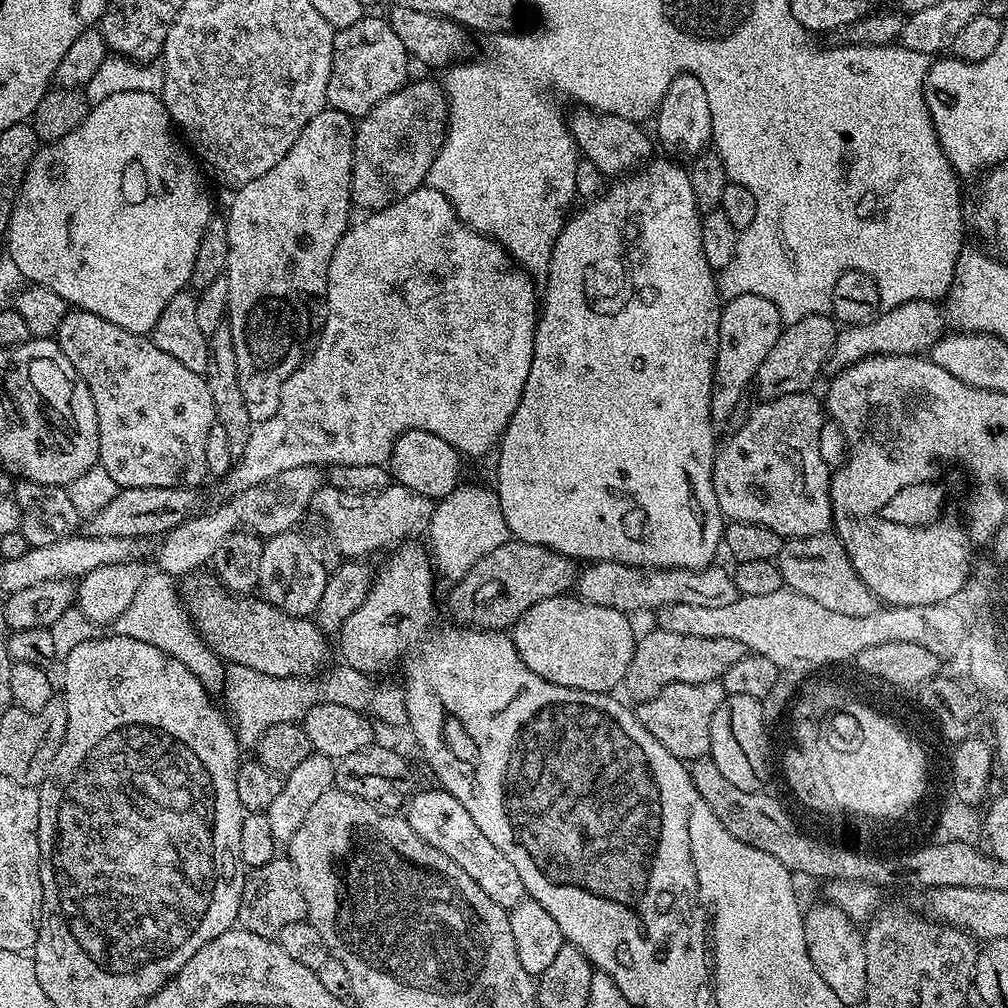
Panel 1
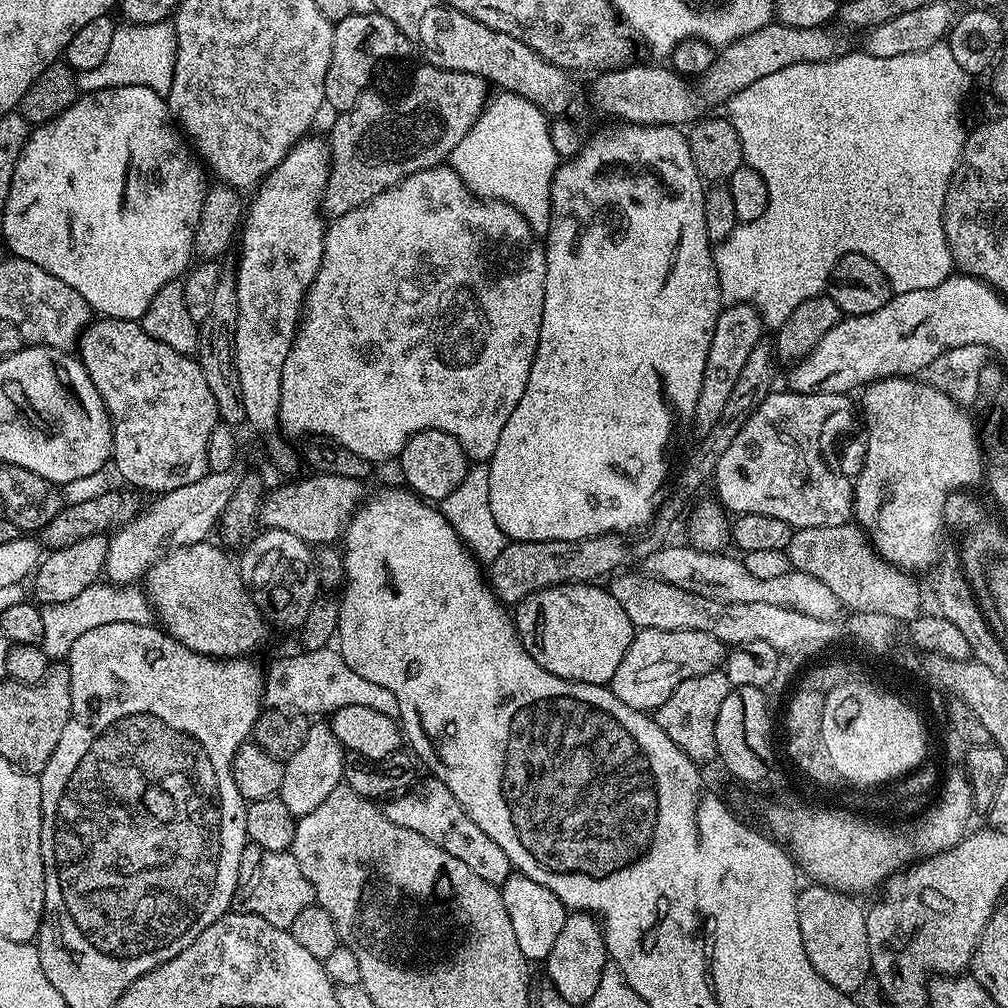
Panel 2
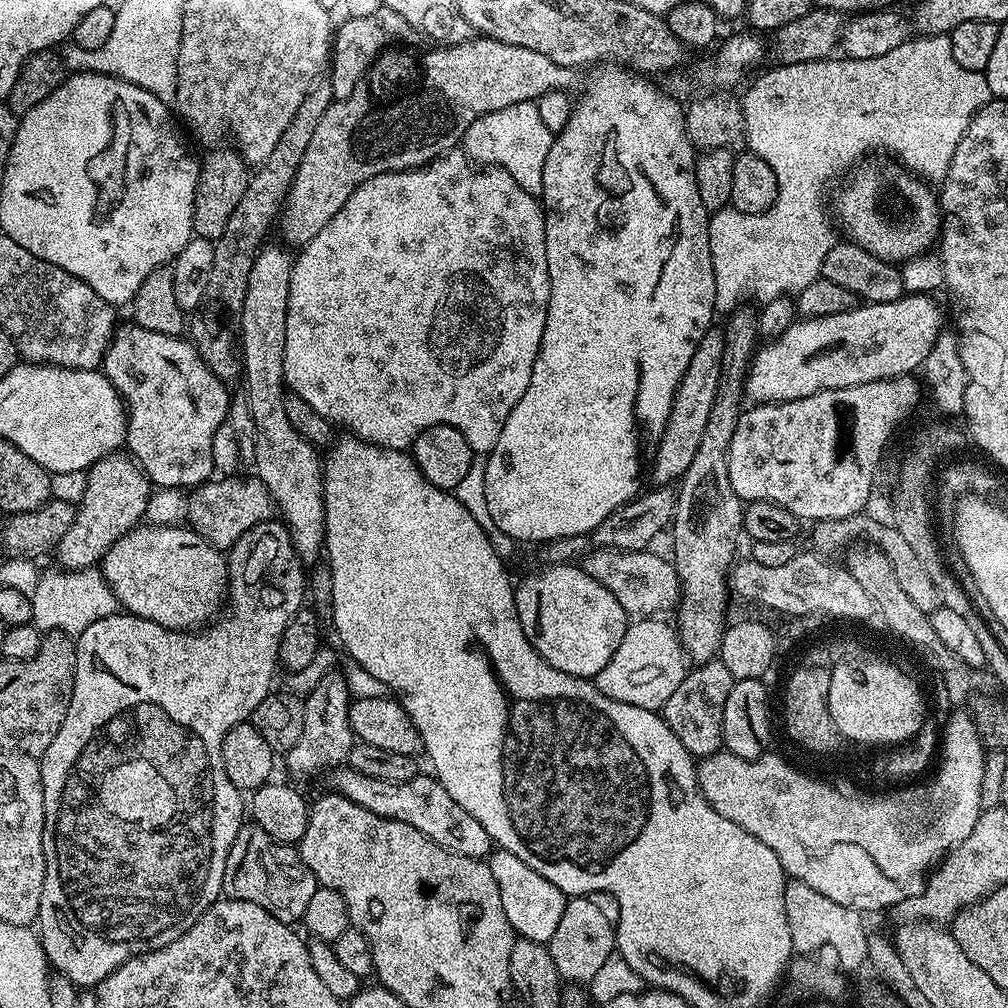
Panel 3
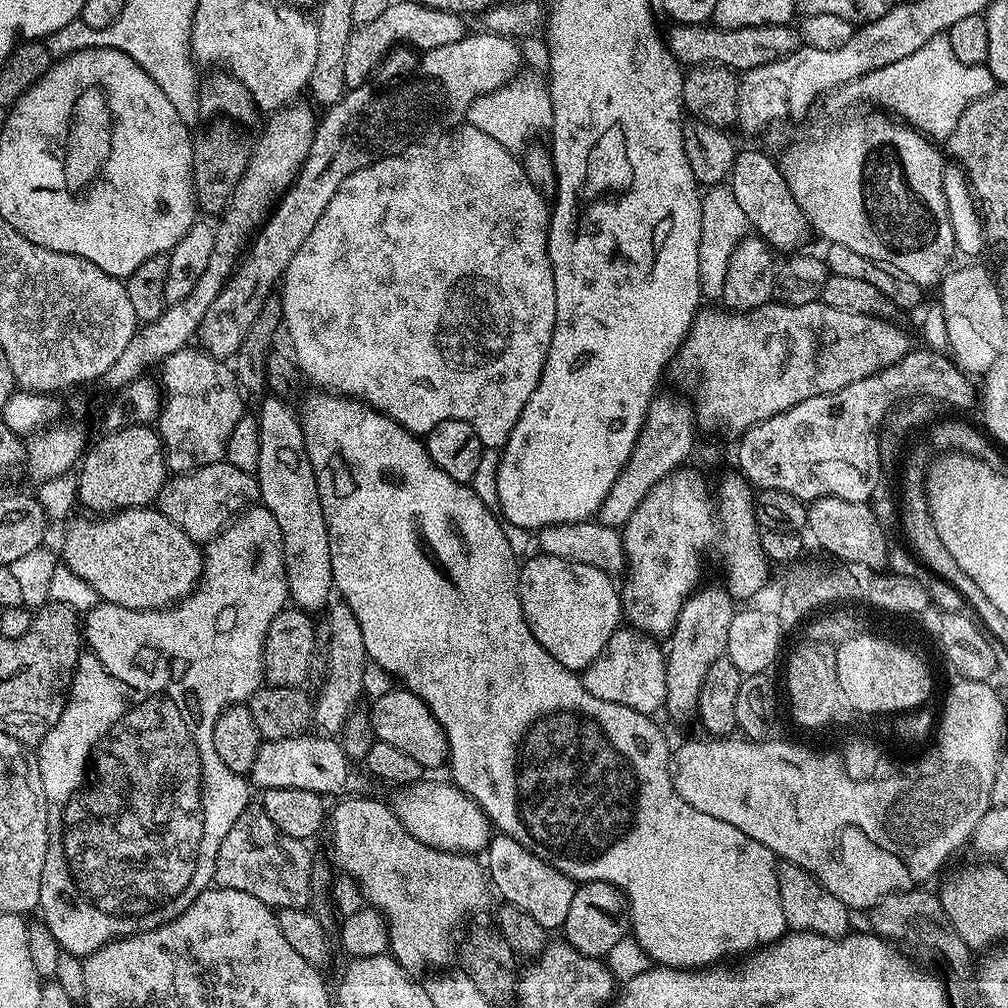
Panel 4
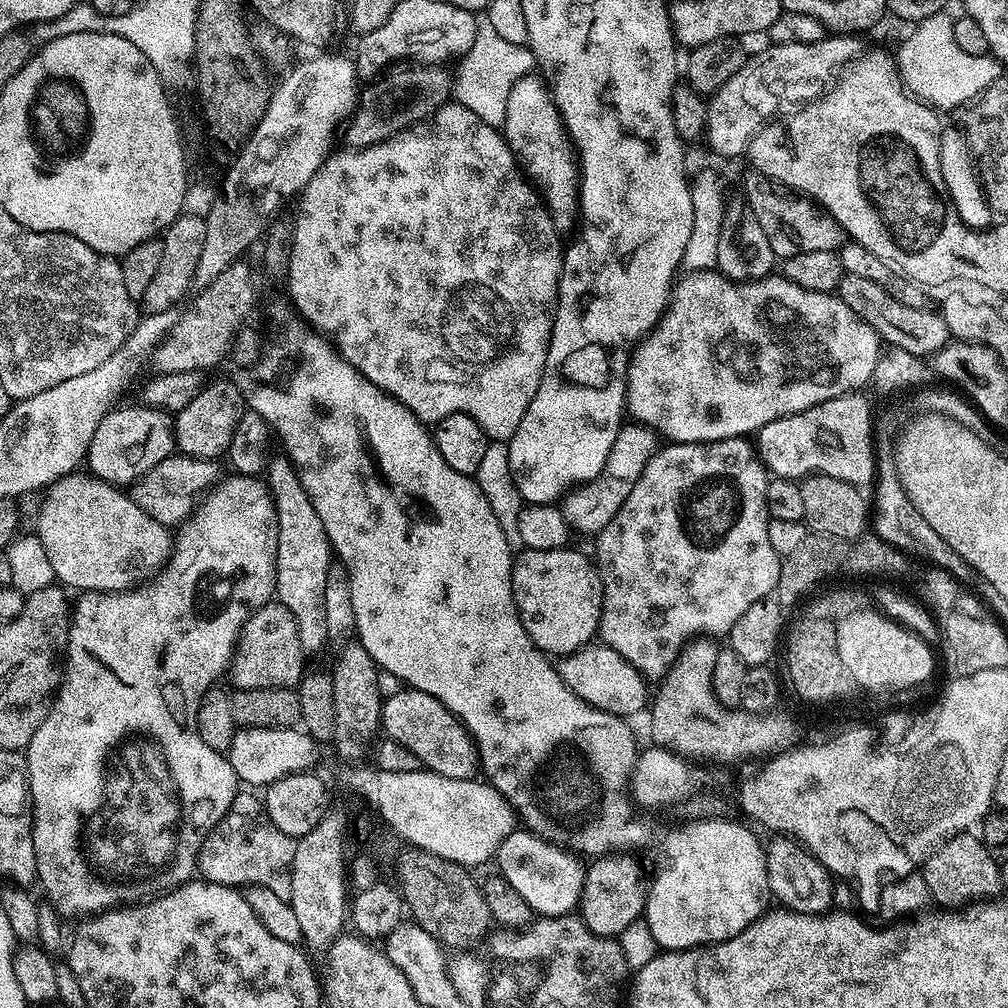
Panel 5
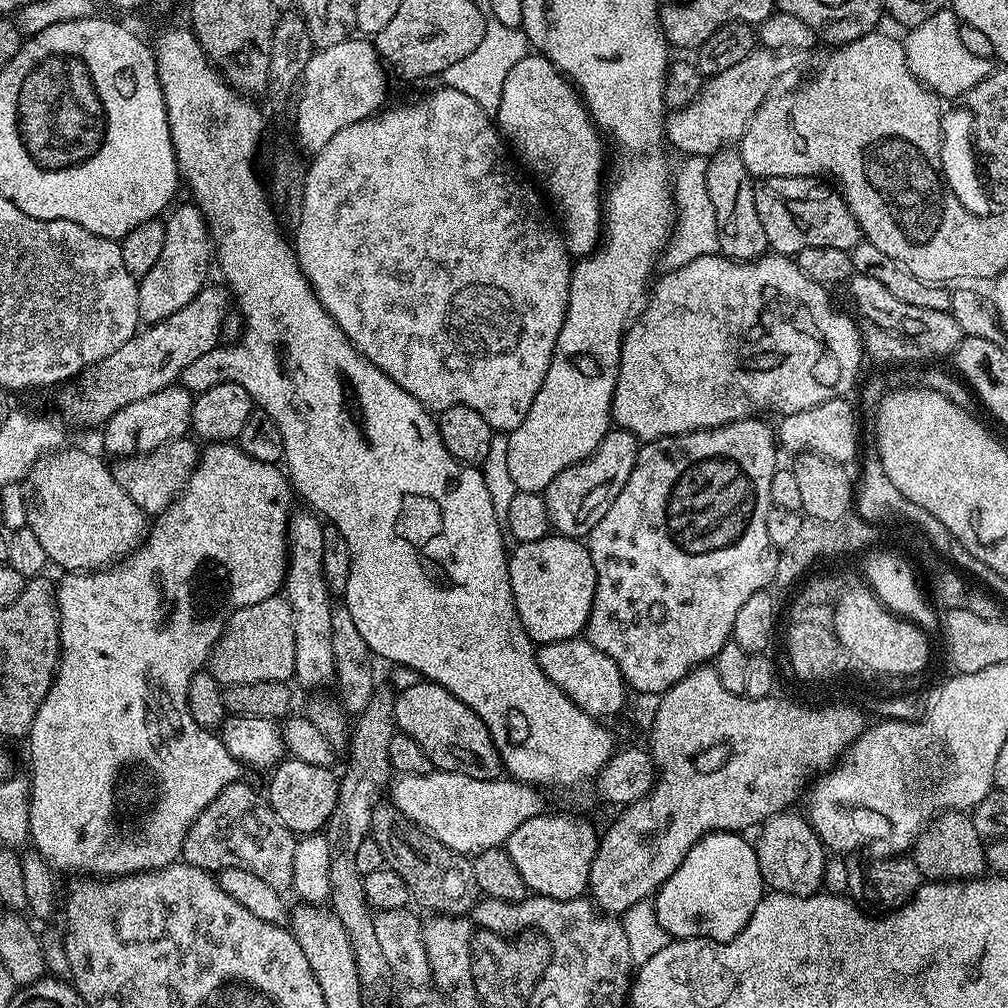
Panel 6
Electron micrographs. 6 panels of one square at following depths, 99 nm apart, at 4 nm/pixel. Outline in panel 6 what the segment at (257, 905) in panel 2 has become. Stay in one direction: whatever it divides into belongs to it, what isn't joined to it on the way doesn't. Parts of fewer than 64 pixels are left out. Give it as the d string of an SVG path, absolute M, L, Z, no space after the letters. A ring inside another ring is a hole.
M237 782L226 786L202 814L190 826L190 830L184 839L183 863L193 864L196 868L202 868L205 872L219 874L226 870L242 870L254 875L262 882L272 886L277 892L284 894L292 887L294 878L294 854L297 837L279 820L268 800L260 796L245 782Z

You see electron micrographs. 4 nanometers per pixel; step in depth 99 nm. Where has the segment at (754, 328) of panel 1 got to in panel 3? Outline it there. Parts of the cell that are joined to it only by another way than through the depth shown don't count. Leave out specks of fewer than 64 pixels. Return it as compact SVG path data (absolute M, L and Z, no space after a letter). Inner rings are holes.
M713 326L698 342L694 358L690 358L688 373L682 378L678 390L672 399L672 409L666 413L668 420L664 424L664 433L660 436L660 445L656 448L656 465L652 468L652 484L672 486L681 476L690 470L694 454L698 454L698 445L702 443L702 433L706 431L706 422L710 419L710 410L714 410L714 398L718 394L718 378L722 374L722 352L724 337L719 327Z

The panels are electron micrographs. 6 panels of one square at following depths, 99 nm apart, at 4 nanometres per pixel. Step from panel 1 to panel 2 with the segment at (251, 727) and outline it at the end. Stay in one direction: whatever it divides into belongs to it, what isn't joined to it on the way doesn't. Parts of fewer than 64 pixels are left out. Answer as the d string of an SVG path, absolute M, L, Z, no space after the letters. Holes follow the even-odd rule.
M329 646L314 651L297 653L280 658L267 667L264 677L264 704L267 707L290 709L307 716L314 716L314 714L322 712L331 714L341 709L342 706L370 706L378 713L386 714L387 717L392 719L399 717L398 700L394 694L387 690L386 686L375 685L374 682L367 681L366 678L350 669L350 666L346 665L346 660L342 658L339 649Z

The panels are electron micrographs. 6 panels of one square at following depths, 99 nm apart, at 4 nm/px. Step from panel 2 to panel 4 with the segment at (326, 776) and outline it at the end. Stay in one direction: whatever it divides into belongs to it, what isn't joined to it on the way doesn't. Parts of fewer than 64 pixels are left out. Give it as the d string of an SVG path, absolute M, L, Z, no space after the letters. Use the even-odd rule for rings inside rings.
M336 598L327 605L326 622L330 626L330 634L326 638L328 644L328 665L324 668L324 681L320 684L312 706L312 724L321 733L336 734L347 722L347 718L357 707L356 699L361 698L363 688L363 668L368 664L366 642L362 642L362 630L345 600Z

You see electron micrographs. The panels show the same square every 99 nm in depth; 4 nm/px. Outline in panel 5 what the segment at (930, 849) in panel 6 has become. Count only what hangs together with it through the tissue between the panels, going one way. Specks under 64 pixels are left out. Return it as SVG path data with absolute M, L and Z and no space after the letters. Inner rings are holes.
M976 834L951 836L927 856L922 865L922 875L930 890L932 900L941 909L960 910L969 904L987 902L1001 895L1005 887L1000 877L1000 864L990 856L983 839Z

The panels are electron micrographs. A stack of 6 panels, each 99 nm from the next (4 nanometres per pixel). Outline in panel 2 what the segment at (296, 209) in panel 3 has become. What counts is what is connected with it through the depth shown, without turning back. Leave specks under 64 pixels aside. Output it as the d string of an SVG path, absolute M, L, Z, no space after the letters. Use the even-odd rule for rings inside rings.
M360 93L358 102L349 112L341 112L332 124L332 136L327 137L328 149L332 151L332 169L324 191L323 211L329 217L335 218L370 202L378 194L400 181L400 172L408 176L416 172L416 164L408 164L408 168L400 168L400 164L388 164L388 168L360 168L356 164L356 140L360 140L360 132L372 124L380 116L380 108L376 108L376 96Z

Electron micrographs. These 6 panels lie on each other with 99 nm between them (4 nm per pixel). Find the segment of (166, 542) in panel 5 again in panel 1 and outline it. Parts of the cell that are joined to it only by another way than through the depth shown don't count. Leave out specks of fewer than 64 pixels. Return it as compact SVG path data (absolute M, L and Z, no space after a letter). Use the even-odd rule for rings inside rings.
M200 570L183 577L182 599L188 615L192 617L192 625L216 656L228 664L248 666L251 670L258 670L258 673L272 675L274 678L315 677L321 671L319 668L328 656L328 644L324 641L327 640L325 633L321 632L316 623L302 616L286 614L282 609L275 608L267 600L255 595L236 595L229 592L215 575L207 576L206 573L207 571Z

